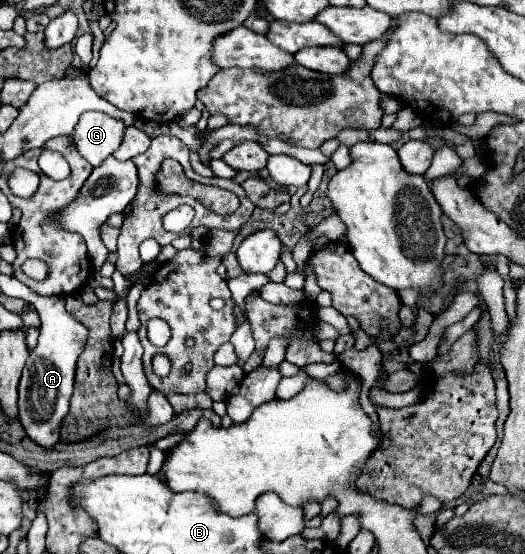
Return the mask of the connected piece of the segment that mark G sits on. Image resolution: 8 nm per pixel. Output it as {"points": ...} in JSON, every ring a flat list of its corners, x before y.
{"points":[[87,111,75,125,73,141,77,151,93,165,99,167,109,155,113,155,123,141,125,123,99,111]]}

